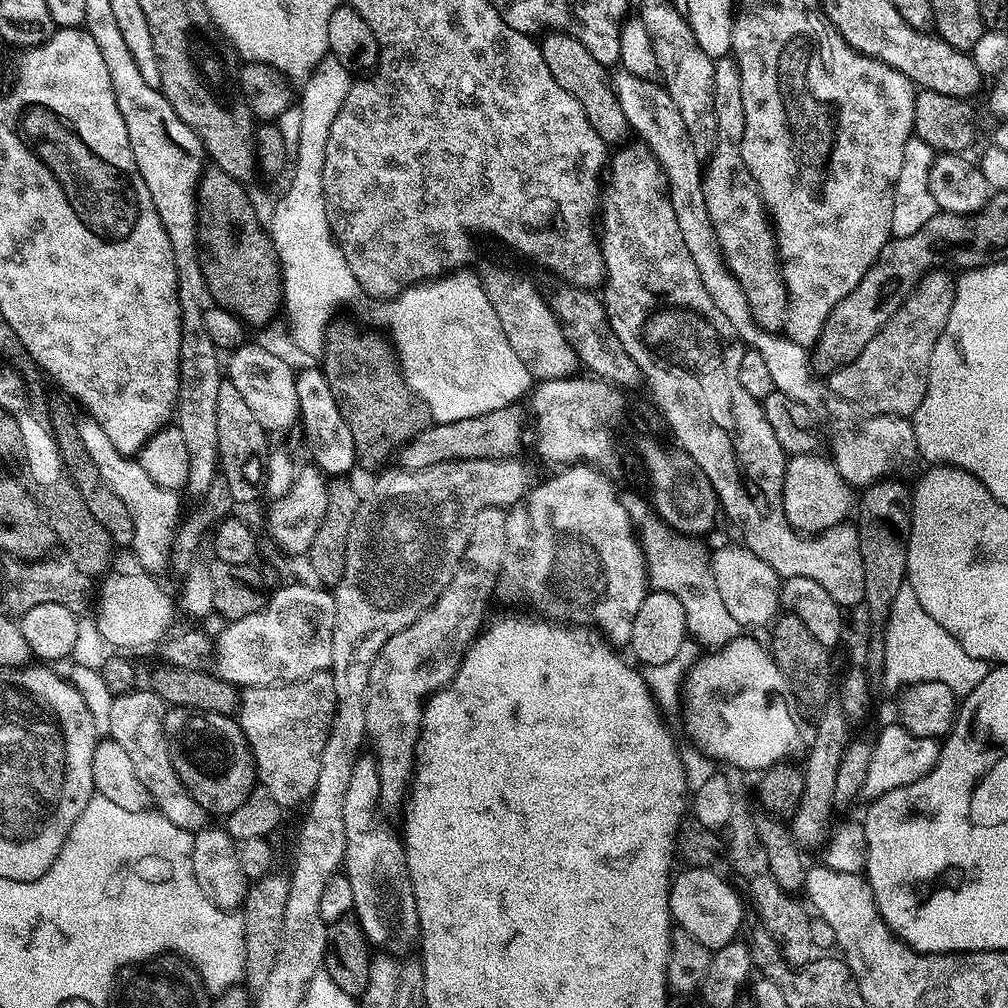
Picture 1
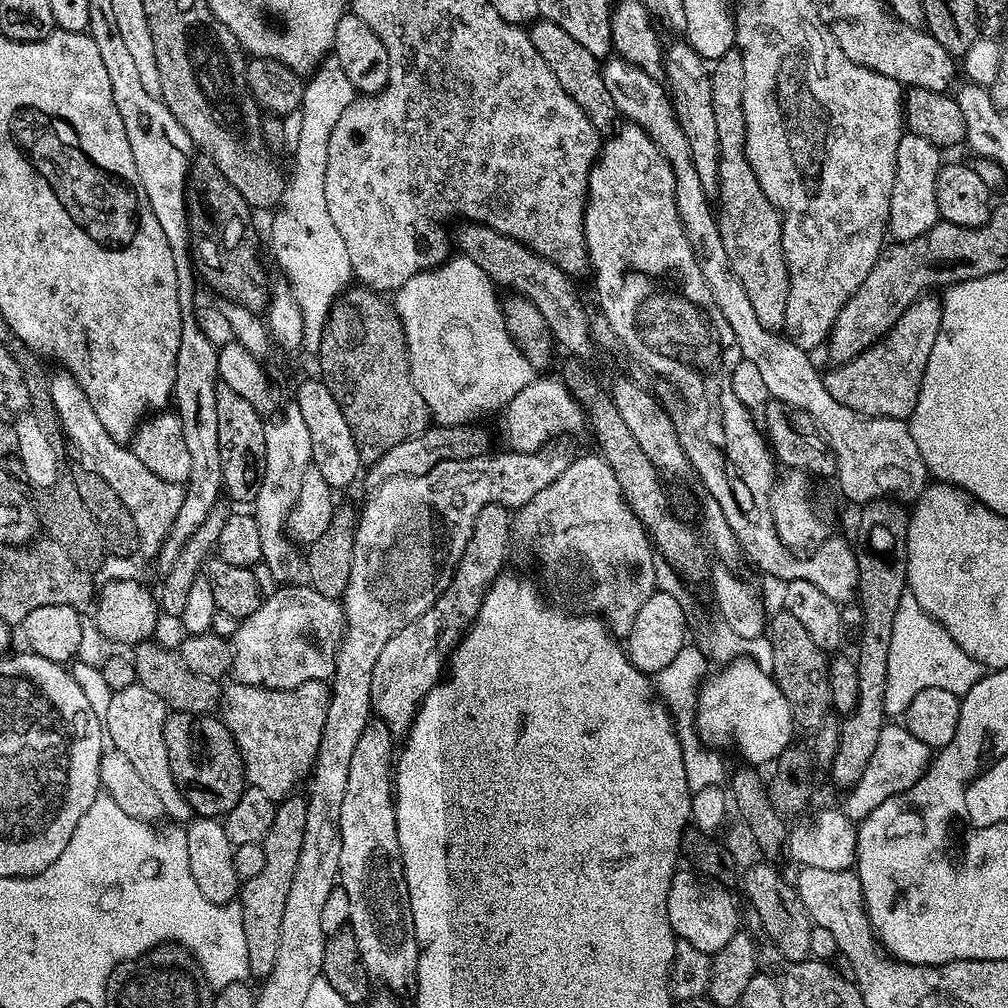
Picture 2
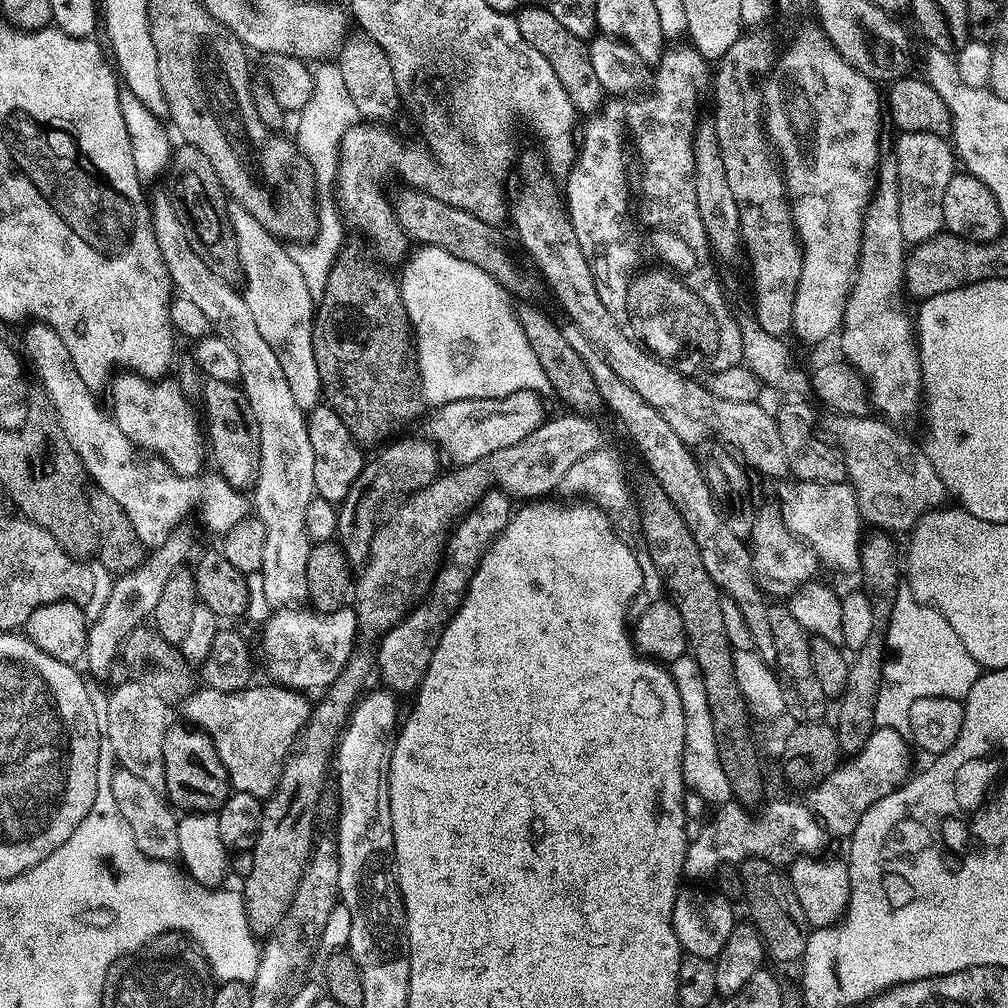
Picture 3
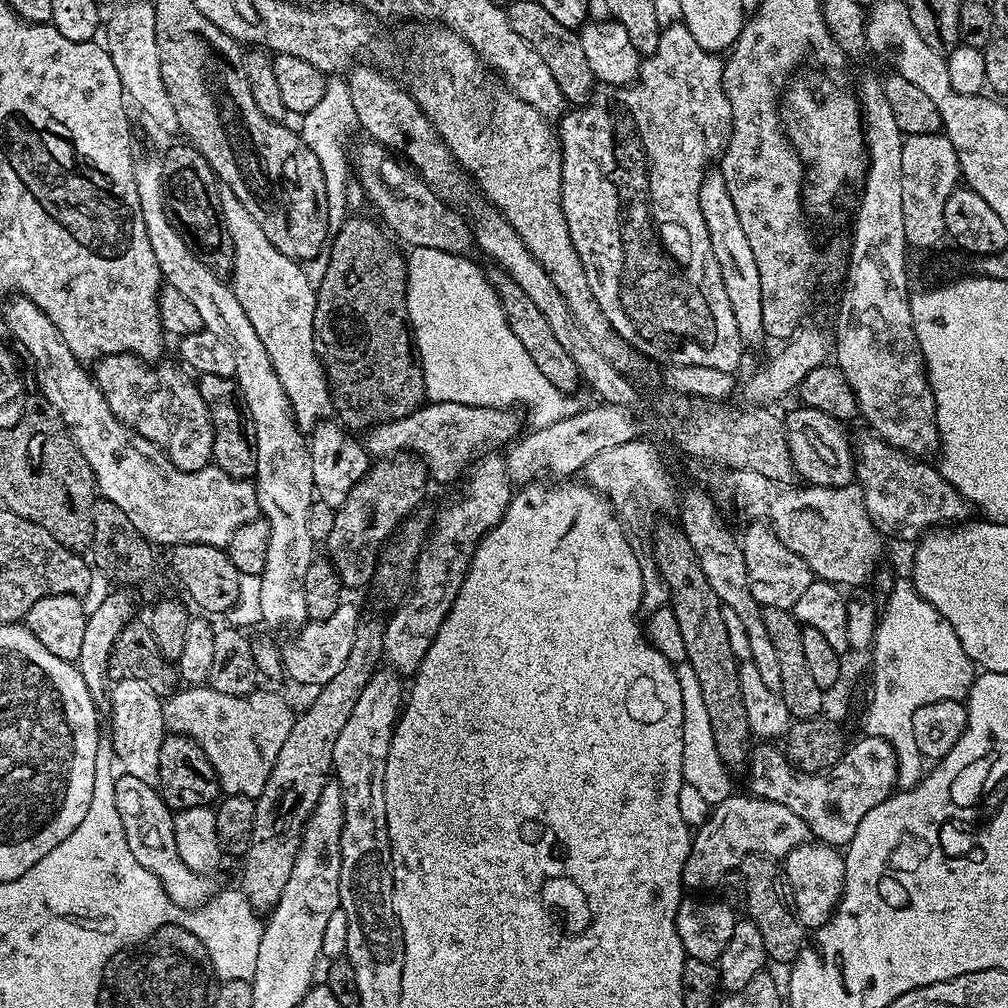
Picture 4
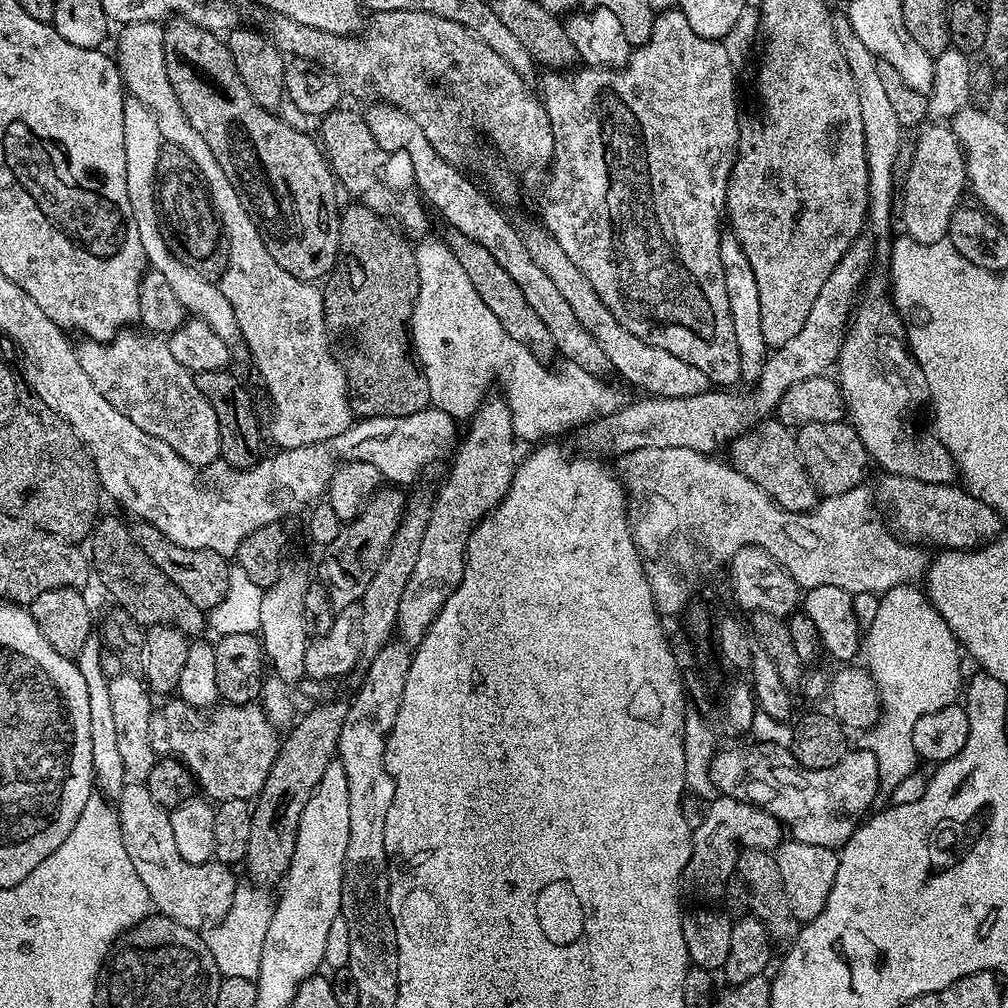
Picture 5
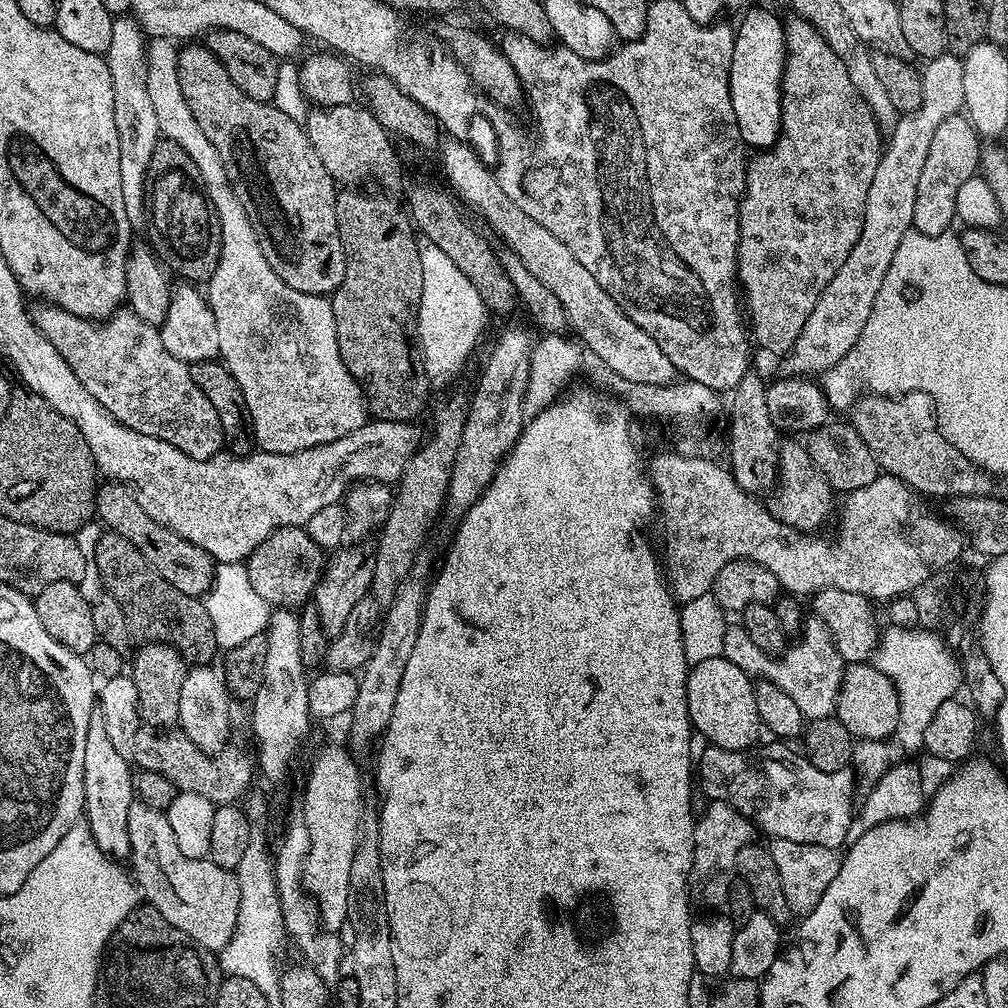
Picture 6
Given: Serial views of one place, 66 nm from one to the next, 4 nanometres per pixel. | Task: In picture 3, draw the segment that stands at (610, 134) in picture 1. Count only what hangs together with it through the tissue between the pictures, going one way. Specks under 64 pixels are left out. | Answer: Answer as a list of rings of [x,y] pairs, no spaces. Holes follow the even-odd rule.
[[[525,6],[515,13],[515,17],[518,30],[522,30],[522,38],[526,38],[526,42],[530,42],[530,46],[534,46],[546,62],[550,62],[558,82],[562,82],[562,90],[566,90],[570,102],[574,102],[577,113],[584,118],[595,116],[606,103],[606,93],[594,74],[589,45],[582,38],[570,34],[570,30],[566,30],[566,26],[562,26],[562,22],[558,22],[558,18],[545,8]]]

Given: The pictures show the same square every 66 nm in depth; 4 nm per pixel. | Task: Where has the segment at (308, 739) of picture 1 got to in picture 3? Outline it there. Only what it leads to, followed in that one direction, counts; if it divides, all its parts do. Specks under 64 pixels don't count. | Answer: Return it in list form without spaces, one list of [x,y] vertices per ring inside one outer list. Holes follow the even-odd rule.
[[[201,687],[184,701],[182,711],[187,723],[207,732],[214,742],[233,789],[267,798],[278,786],[284,761],[304,731],[313,705],[310,700],[308,704],[303,691],[294,688],[256,687],[240,688],[236,692]]]

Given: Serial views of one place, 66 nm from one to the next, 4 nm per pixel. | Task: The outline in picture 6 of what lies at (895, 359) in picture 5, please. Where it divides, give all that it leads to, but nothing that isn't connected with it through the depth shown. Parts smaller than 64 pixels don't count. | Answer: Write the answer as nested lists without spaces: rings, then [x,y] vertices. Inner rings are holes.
[[[874,396],[864,400],[859,399],[852,407],[852,417],[850,423],[856,429],[856,433],[870,446],[870,454],[874,454],[877,469],[881,473],[898,478],[912,489],[913,493],[924,496],[948,496],[947,498],[963,498],[965,496],[987,496],[993,491],[993,479],[984,469],[977,467],[966,458],[946,438],[941,436],[940,429],[931,423],[920,424],[920,420],[931,421],[934,416],[933,409],[911,408],[908,404],[903,404],[900,400],[880,400]]]

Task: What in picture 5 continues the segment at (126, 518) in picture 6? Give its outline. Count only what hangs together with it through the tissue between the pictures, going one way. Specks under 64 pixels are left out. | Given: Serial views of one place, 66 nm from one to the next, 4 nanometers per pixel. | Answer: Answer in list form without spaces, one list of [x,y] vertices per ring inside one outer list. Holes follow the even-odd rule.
[[[143,522],[133,523],[131,530],[146,558],[150,558],[150,562],[154,562],[154,566],[158,566],[158,570],[162,570],[162,574],[166,574],[166,578],[170,578],[170,582],[174,582],[174,586],[178,586],[178,590],[182,590],[182,594],[186,594],[186,598],[194,602],[194,606],[211,610],[226,598],[230,564],[225,557],[214,554],[214,550],[194,550],[178,546],[157,528]]]

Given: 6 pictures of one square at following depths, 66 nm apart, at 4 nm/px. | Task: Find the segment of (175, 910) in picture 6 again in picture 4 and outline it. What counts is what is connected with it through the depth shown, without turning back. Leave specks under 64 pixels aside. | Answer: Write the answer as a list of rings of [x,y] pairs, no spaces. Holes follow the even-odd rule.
[[[127,774],[116,776],[116,785],[114,786],[114,806],[118,806],[118,818],[122,818],[122,830],[126,830],[126,842],[130,846],[130,852],[146,870],[155,872],[161,880],[164,881],[169,896],[173,901],[179,902],[184,906],[199,906],[212,899],[214,889],[207,875],[190,870],[182,858],[178,858],[178,846],[174,842],[174,822],[172,821],[173,809],[168,809],[169,801],[153,785],[142,782],[139,778]]]

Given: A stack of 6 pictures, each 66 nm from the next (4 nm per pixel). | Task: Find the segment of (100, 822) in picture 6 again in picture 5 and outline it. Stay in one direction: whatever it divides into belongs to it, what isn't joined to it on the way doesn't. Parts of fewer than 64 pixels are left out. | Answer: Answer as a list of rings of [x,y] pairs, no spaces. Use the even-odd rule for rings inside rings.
[[[93,634],[86,638],[82,650],[74,657],[82,679],[86,682],[86,694],[90,694],[90,750],[92,751],[92,770],[95,783],[105,797],[119,797],[124,788],[126,777],[122,766],[122,754],[118,750],[118,733],[114,727],[114,710],[110,710],[109,676],[102,674],[102,640],[99,635]]]

